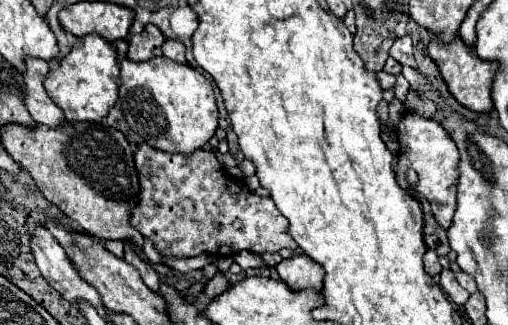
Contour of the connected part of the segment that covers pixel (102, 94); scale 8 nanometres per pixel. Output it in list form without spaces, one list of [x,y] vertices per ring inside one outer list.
[[[96,34],[78,38],[70,54],[64,56],[58,68],[54,68],[48,74],[44,88],[48,96],[58,104],[58,108],[62,108],[62,112],[70,122],[104,120],[112,110],[112,106],[116,104],[120,88],[120,62],[116,48]]]

